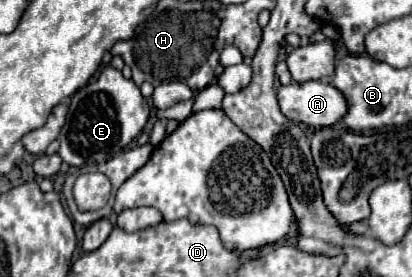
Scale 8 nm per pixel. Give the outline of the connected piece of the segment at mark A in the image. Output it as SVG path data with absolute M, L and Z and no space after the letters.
M323 81L281 85L277 95L283 115L309 127L331 127L339 123L349 109L345 95Z

